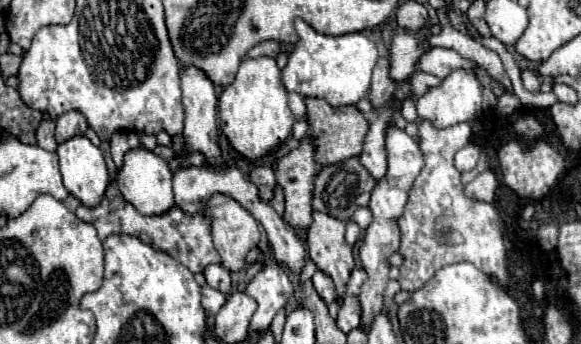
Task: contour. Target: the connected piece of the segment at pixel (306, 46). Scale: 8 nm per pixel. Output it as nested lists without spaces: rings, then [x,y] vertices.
[[[295,19],[295,31],[299,33],[299,41],[281,73],[287,91],[295,91],[303,97],[325,99],[331,107],[357,105],[359,99],[367,97],[371,71],[377,63],[377,45],[371,39],[367,39],[363,33],[329,37],[317,33],[303,19]]]

